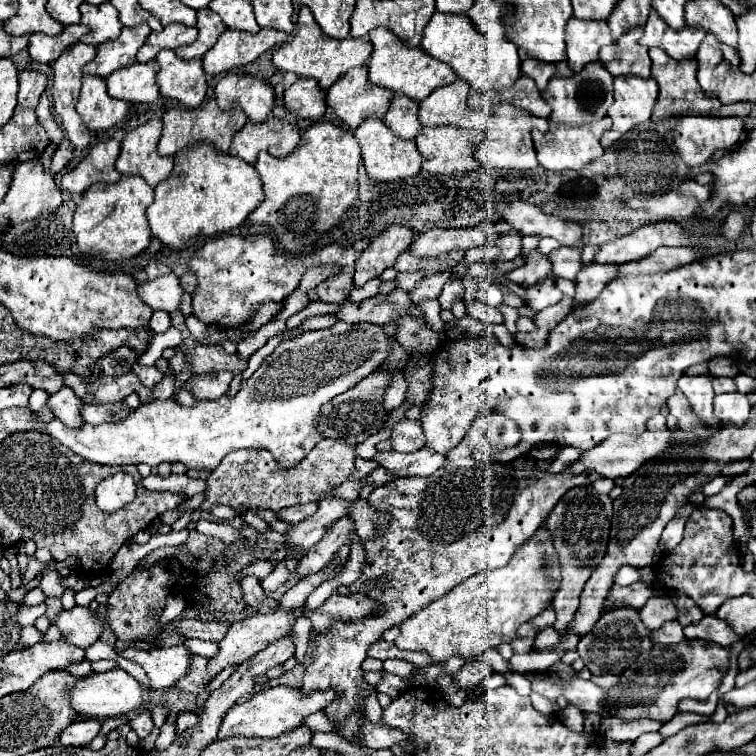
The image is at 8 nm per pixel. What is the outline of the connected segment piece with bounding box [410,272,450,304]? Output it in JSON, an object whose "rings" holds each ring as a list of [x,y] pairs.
{"rings":[[[442,272],[442,274],[434,274],[434,276],[430,276],[430,278],[424,278],[412,292],[410,292],[410,296],[412,296],[412,302],[414,304],[418,304],[420,300],[436,300],[438,296],[440,296],[440,292],[442,292],[442,286],[446,284],[446,280],[450,278],[450,272]]]}

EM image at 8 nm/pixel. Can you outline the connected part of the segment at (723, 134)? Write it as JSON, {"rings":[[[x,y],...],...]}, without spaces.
{"rings":[[[686,116],[674,130],[674,142],[688,166],[702,166],[728,152],[744,134],[740,118]]]}

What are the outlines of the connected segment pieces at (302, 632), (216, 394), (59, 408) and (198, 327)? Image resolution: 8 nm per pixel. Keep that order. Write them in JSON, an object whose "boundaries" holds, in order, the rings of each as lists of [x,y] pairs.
{"boundaries":[[[[306,614],[296,618],[296,624],[292,628],[292,640],[296,644],[296,660],[304,662],[306,654],[308,654],[308,640],[310,640],[310,632],[312,632],[312,622]]],[[[220,372],[216,376],[194,376],[192,378],[192,394],[200,400],[216,400],[224,396],[230,384],[230,374]]],[[[68,386],[50,394],[48,402],[46,402],[46,406],[52,410],[52,414],[56,418],[60,418],[66,426],[74,426],[74,428],[80,428],[80,424],[82,424],[80,404],[82,404],[82,400],[76,398],[74,390]]],[[[192,314],[190,316],[187,316],[186,318],[186,326],[192,336],[198,340],[203,338],[207,334],[208,326],[199,321]]]]}

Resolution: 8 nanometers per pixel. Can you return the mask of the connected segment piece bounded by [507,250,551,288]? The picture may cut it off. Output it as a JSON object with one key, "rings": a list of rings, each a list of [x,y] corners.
{"rings":[[[532,250],[524,259],[525,264],[523,266],[507,273],[507,277],[514,283],[528,288],[536,284],[540,279],[550,275],[551,262],[547,255]]]}

